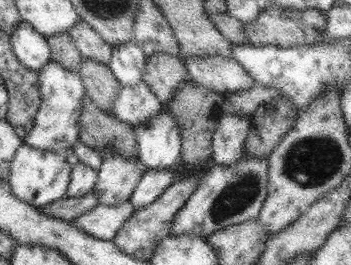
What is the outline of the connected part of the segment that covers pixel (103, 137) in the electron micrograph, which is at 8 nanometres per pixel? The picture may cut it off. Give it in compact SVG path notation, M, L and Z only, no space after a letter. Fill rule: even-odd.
M87 94L82 99L79 123L79 143L96 150L102 159L114 155L127 160L138 157L133 127L99 109Z

